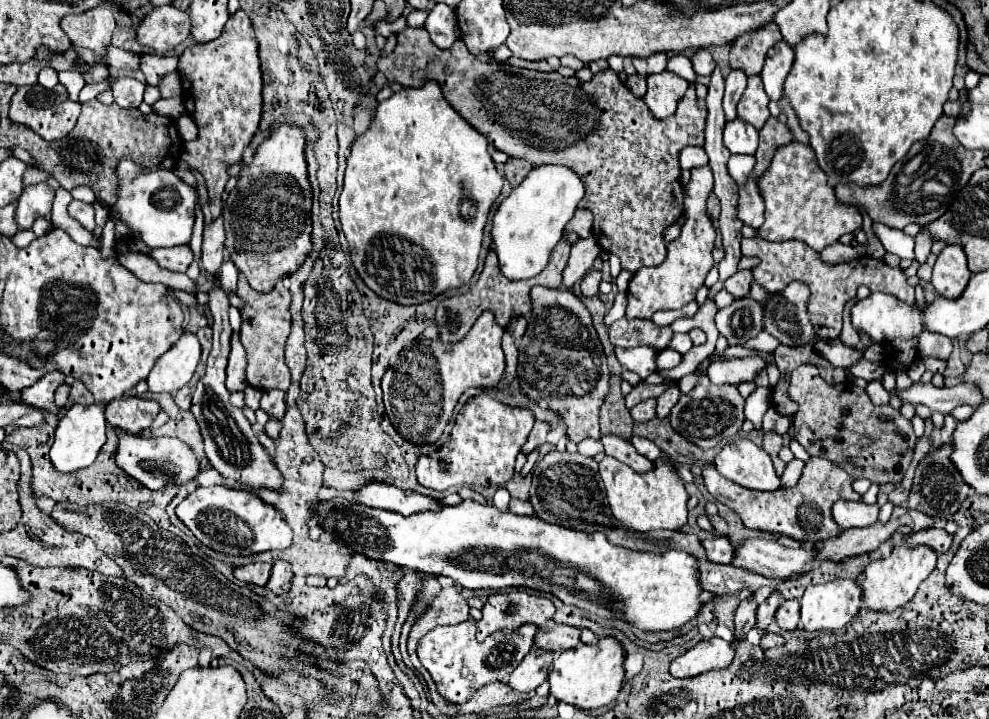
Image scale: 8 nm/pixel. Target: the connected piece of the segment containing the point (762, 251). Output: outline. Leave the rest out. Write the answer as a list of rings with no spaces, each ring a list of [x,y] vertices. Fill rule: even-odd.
[[[761,236],[755,238],[743,238],[741,240],[741,252],[743,256],[759,256],[761,264],[753,268],[753,278],[759,282],[767,292],[779,292],[789,282],[799,280],[811,288],[811,296],[807,302],[807,314],[811,318],[811,324],[815,326],[817,336],[821,338],[837,338],[841,332],[841,316],[843,306],[847,300],[851,300],[859,286],[871,288],[871,292],[885,292],[895,294],[897,298],[905,302],[915,300],[915,288],[907,284],[907,278],[901,268],[891,268],[883,260],[875,260],[869,256],[853,258],[849,262],[841,264],[825,264],[820,260],[817,251],[799,240],[785,240],[785,242],[769,242]]]

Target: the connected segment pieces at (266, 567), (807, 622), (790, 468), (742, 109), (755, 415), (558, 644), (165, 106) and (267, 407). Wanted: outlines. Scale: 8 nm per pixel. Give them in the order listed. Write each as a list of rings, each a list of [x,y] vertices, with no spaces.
[[[251,562],[247,566],[239,566],[235,568],[235,578],[239,580],[245,580],[245,582],[253,582],[257,586],[265,586],[269,576],[271,576],[271,568],[273,564],[271,562]]]
[[[851,578],[809,586],[801,598],[801,626],[813,630],[841,630],[861,610],[863,590]]]
[[[793,460],[793,462],[789,462],[787,464],[787,468],[785,468],[785,472],[783,472],[783,476],[781,476],[781,486],[795,486],[797,484],[797,480],[799,480],[799,476],[801,476],[801,470],[803,470],[803,466],[805,466],[805,462],[801,462],[801,460]]]
[[[751,76],[749,78],[749,84],[747,84],[747,90],[743,92],[739,104],[737,104],[737,116],[743,120],[743,122],[749,122],[753,124],[757,130],[763,128],[763,124],[767,122],[767,118],[771,116],[769,114],[769,108],[767,108],[767,94],[763,90],[763,82],[759,76]]]
[[[757,387],[755,392],[749,394],[745,404],[745,416],[755,424],[755,428],[761,428],[761,420],[765,412],[771,408],[772,389],[768,387]]]
[[[553,624],[537,630],[535,646],[551,652],[563,652],[563,650],[575,648],[579,644],[579,636],[581,636],[581,630],[577,626]]]
[[[171,98],[171,100],[159,100],[159,102],[155,102],[155,104],[153,104],[153,112],[175,120],[175,118],[179,118],[181,114],[185,114],[185,108],[183,108],[183,102],[181,102],[181,100]]]
[[[267,390],[267,392],[263,392],[261,408],[269,416],[281,420],[283,414],[285,414],[285,392],[281,392],[281,390]]]

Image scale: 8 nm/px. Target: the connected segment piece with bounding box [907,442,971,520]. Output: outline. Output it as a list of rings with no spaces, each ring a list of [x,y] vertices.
[[[947,442],[941,448],[931,450],[929,454],[925,454],[921,458],[921,462],[919,462],[919,466],[915,470],[911,496],[907,500],[909,508],[917,508],[917,510],[921,510],[925,514],[931,514],[931,516],[939,518],[939,520],[947,520],[959,510],[959,506],[963,504],[963,500],[967,498],[971,488],[967,486],[967,482],[963,482],[961,474],[955,470],[955,464],[949,458],[951,450],[953,450],[953,446],[951,446],[951,442]]]

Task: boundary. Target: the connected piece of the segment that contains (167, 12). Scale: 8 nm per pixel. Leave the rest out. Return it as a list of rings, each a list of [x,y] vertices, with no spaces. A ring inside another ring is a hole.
[[[159,6],[147,14],[137,28],[137,42],[159,54],[171,52],[191,34],[191,18],[175,6]]]

